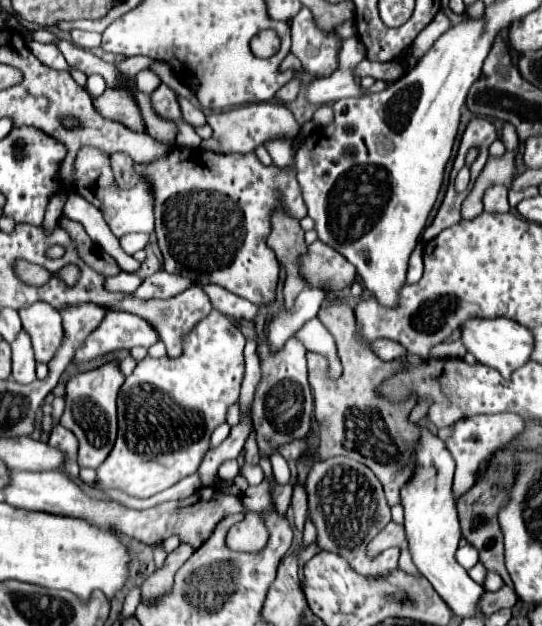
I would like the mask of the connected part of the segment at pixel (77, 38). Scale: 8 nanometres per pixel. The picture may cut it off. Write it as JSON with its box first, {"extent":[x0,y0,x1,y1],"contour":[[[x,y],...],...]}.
{"extent":[70,30,100,48],"contour":[[[74,30],[70,32],[72,36],[72,42],[80,48],[96,48],[100,46],[100,34],[96,32],[82,32],[82,30]]]}

